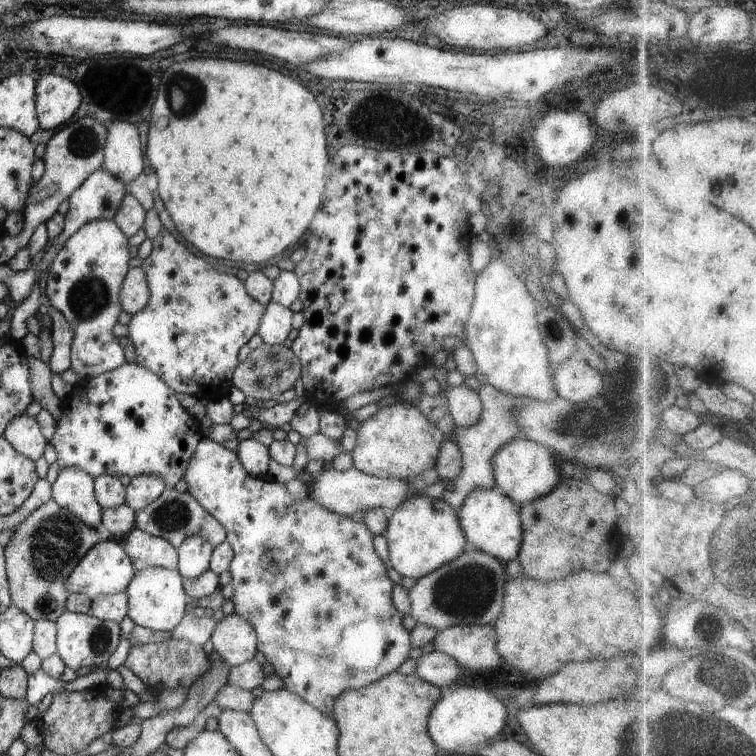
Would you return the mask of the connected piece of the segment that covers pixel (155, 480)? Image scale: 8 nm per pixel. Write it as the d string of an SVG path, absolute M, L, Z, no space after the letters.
M156 474L132 477L125 487L125 504L135 511L142 510L154 502L167 487L166 482Z

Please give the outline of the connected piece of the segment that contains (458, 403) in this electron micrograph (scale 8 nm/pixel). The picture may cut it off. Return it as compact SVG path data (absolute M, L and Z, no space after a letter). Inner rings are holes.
M464 383L448 387L446 398L451 418L457 426L474 426L480 420L483 404L480 402L479 393Z

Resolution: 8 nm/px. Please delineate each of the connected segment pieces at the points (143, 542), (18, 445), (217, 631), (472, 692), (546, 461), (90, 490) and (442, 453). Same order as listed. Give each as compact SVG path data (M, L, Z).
M140 529L128 532L118 544L130 556L134 570L140 572L148 567L162 567L176 570L178 562L177 548L164 538L155 537Z
M24 412L15 416L6 426L4 438L16 449L16 452L28 456L30 460L38 460L44 454L44 448L49 440L46 440L45 432L34 416Z
M232 613L216 624L210 640L213 644L214 658L229 667L238 666L252 660L257 652L256 630L240 614Z
M455 684L443 693L428 716L428 734L438 752L462 752L465 748L486 744L502 732L508 718L506 704L488 688L472 688Z
M516 438L498 448L498 452L492 456L492 470L498 492L521 506L552 492L552 488L556 488L563 478L550 450L542 443L529 439Z
M60 469L52 486L51 498L90 528L97 529L100 526L103 508L95 497L94 479L84 470Z
M406 401L377 409L362 421L357 430L356 446L350 454L354 468L381 479L406 480L434 468L443 481L449 481L461 473L463 464L458 445L446 438L416 405Z

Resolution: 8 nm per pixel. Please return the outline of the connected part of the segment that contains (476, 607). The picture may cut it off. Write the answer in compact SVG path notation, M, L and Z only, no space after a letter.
M471 547L460 553L452 562L416 580L416 584L408 590L412 618L417 624L432 626L437 631L450 626L486 624L494 627L496 618L502 612L504 584L508 578L504 569L502 561Z

